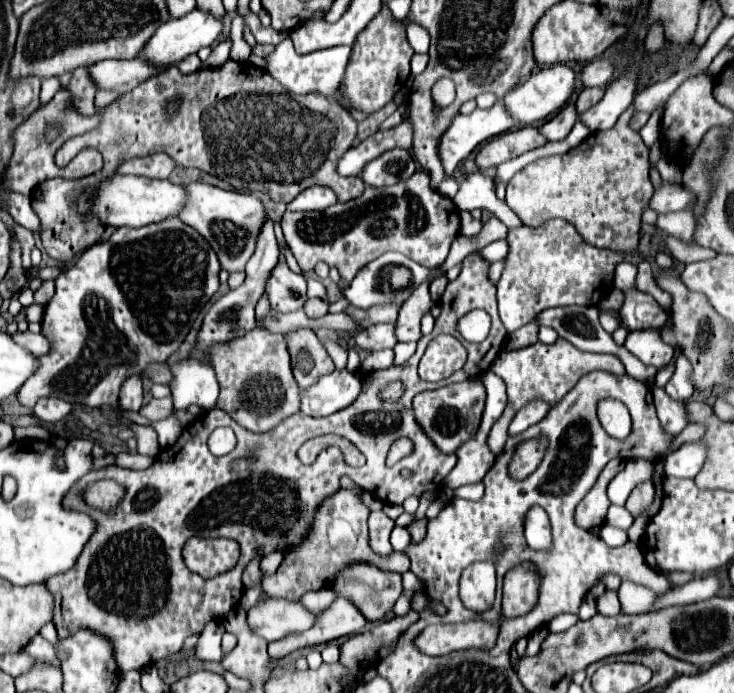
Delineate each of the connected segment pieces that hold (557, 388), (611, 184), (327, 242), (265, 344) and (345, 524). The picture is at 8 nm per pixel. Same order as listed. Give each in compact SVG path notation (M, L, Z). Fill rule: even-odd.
M558 338L554 344L536 342L536 344L520 348L520 350L500 352L496 356L494 364L490 366L490 370L496 376L500 376L506 382L506 388L508 388L508 406L506 406L504 414L493 425L487 440L488 446L495 456L498 456L504 448L508 437L509 420L514 418L514 412L518 412L518 408L526 406L532 398L540 396L540 398L546 398L546 402L556 404L586 372L592 372L592 370L604 370L604 372L616 374L616 376L626 374L624 364L620 362L618 356L582 352L582 350L574 348L574 344L570 344L564 338Z
M628 108L614 128L590 134L566 154L544 156L526 164L508 182L506 204L526 226L538 228L552 218L564 218L596 248L634 250L638 246L642 212L648 208L654 188L648 178L648 146L628 126L632 114L634 110Z
M418 170L406 182L398 182L394 186L386 186L386 188L368 186L360 198L350 200L346 204L338 202L320 212L284 212L282 230L284 230L284 238L290 246L290 250L294 252L294 256L304 272L312 272L316 262L326 262L328 266L334 266L340 272L344 282L352 282L352 278L364 264L368 264L370 260L374 260L390 250L402 252L404 256L408 256L414 262L428 266L428 268L440 266L444 262L444 258L448 256L452 238L460 230L460 216L458 216L458 208L454 208L454 202L450 198L442 196L440 192L432 190L430 176L422 170Z
M254 328L252 332L232 338L230 342L218 342L204 352L216 372L216 380L220 384L220 396L216 408L228 412L236 424L248 428L252 432L266 432L286 420L288 416L300 410L300 388L292 376L290 354L286 348L286 338L282 334L270 334L266 330Z
M340 488L338 492L322 500L322 504L316 508L308 536L300 544L290 548L290 552L286 552L282 564L278 566L276 574L268 576L262 582L264 592L274 598L286 598L298 602L300 596L306 594L308 590L328 588L330 580L334 580L336 572L340 572L346 564L354 560L370 562L366 520L368 520L368 508L360 500L358 490Z

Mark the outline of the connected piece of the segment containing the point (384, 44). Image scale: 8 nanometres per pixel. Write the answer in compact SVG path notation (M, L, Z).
M382 6L378 16L358 34L352 54L346 66L346 76L342 80L342 96L346 102L354 104L356 110L372 114L384 108L398 90L402 90L404 82L410 76L410 58L414 56L412 46L406 40L406 26L396 20L388 6Z

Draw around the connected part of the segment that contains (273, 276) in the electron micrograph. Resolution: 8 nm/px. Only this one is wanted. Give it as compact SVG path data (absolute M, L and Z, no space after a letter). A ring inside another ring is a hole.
M276 264L266 280L264 292L272 310L294 312L306 302L306 280L294 274L288 264Z

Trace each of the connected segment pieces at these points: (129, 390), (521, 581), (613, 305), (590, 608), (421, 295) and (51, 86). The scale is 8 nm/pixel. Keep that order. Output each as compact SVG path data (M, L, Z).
M130 376L120 386L120 406L128 410L140 410L142 406L142 378Z
M530 562L514 566L503 580L502 612L506 618L530 612L538 600L540 576Z
M614 288L606 298L600 300L598 308L600 310L606 310L606 312L618 312L622 308L622 304L624 304L624 298L626 298L626 294L622 290Z
M588 594L588 596L584 598L580 610L578 610L578 616L584 620L584 618L592 618L596 612L598 612L598 610L596 610L596 598Z
M430 282L418 286L410 300L404 302L404 306L400 308L400 314L398 314L398 326L396 326L396 338L398 342L418 342L420 338L420 318L434 306L434 300L430 298L430 292L428 292L428 286Z
M58 78L42 80L42 92L40 92L40 100L42 100L42 104L46 104L46 102L48 102L60 88L62 88L62 84L60 84Z

